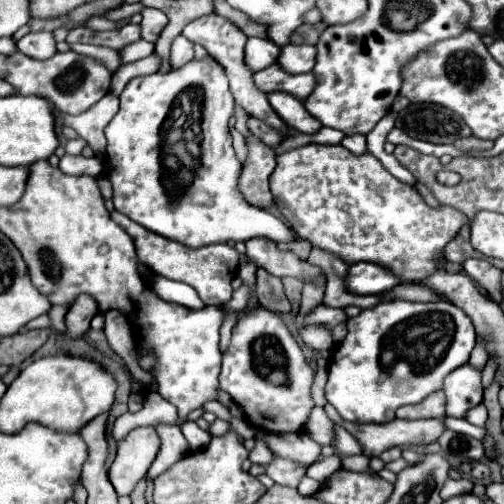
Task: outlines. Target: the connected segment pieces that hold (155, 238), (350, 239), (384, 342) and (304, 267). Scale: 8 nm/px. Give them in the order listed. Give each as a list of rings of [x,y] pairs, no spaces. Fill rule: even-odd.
[[[112,212],[112,218],[132,236],[140,262],[146,264],[154,274],[160,274],[170,280],[178,280],[178,282],[192,286],[200,294],[204,304],[208,306],[210,304],[220,306],[232,298],[232,286],[230,286],[234,278],[232,272],[238,270],[238,252],[232,246],[212,244],[210,248],[192,250],[192,248],[186,248],[184,244],[174,244],[174,240],[166,240],[164,236],[158,236],[156,232],[142,228],[140,224],[136,224],[134,220],[130,220],[128,216],[120,212]]]
[[[306,144],[280,154],[278,166],[270,176],[270,192],[274,196],[274,206],[290,222],[296,236],[308,240],[314,248],[336,254],[346,264],[378,264],[390,270],[400,284],[420,284],[444,268],[446,244],[458,234],[458,228],[468,222],[468,218],[452,206],[428,206],[416,188],[394,178],[378,158],[370,154],[356,156],[342,144]]]
[[[380,302],[364,308],[358,316],[348,320],[348,334],[332,352],[330,378],[326,382],[326,400],[348,422],[390,422],[396,408],[422,402],[430,392],[442,388],[444,378],[466,364],[474,348],[476,332],[472,320],[462,308],[450,302]]]
[[[258,238],[258,240],[248,240],[248,258],[256,262],[260,268],[274,276],[294,276],[294,278],[310,278],[316,274],[322,274],[316,266],[310,266],[306,260],[300,260],[292,252],[280,252],[276,242]]]

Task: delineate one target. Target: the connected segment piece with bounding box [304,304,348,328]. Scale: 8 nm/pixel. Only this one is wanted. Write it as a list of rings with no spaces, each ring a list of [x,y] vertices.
[[[320,304],[320,306],[306,318],[304,324],[326,324],[326,326],[334,328],[336,324],[340,324],[340,322],[344,322],[344,320],[348,320],[346,314],[344,314],[344,310],[338,310],[338,308],[334,310],[334,308],[328,308],[328,306]]]

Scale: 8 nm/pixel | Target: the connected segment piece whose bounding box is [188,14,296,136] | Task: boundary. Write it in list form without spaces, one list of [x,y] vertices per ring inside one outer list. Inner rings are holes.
[[[218,14],[202,16],[202,18],[198,18],[198,20],[194,20],[194,22],[188,24],[188,40],[202,44],[202,46],[208,50],[208,54],[210,54],[214,60],[218,60],[218,64],[222,64],[222,68],[226,70],[228,80],[230,80],[230,92],[232,92],[234,102],[236,102],[238,106],[242,106],[250,116],[262,120],[264,124],[276,128],[278,132],[282,132],[282,134],[286,134],[286,136],[294,136],[294,134],[296,134],[296,132],[294,132],[290,126],[286,126],[286,122],[280,120],[280,116],[270,108],[266,94],[264,94],[264,92],[258,92],[258,88],[254,88],[252,72],[250,72],[250,70],[246,68],[246,64],[244,64],[244,44],[246,44],[246,36],[244,36],[238,28],[234,28],[234,24],[228,24],[228,20],[222,18],[222,16],[218,16]]]

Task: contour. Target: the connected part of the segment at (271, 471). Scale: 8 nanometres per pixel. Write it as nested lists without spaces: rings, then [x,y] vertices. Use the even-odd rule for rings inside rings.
[[[276,456],[276,458],[268,464],[266,474],[268,474],[274,482],[278,482],[278,484],[298,488],[300,480],[306,476],[306,466],[302,466],[302,464],[294,462],[294,460]]]

